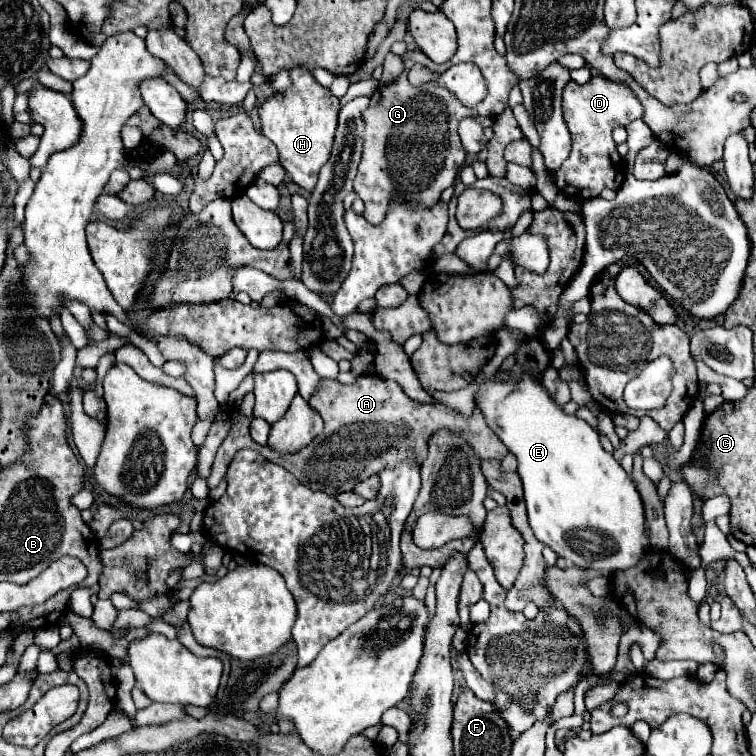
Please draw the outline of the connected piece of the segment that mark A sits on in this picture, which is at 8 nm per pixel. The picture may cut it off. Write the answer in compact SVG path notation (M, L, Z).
M377 374L359 376L353 384L339 384L337 380L321 380L319 392L309 402L311 408L321 414L325 430L305 450L291 456L281 456L269 446L259 446L257 442L253 442L249 436L251 418L231 410L229 412L231 428L217 450L213 470L207 480L209 490L213 490L225 478L229 462L243 448L257 450L269 462L275 462L285 470L289 470L307 488L331 496L349 492L355 488L355 482L363 482L369 476L379 474L383 468L397 466L403 460L413 460L413 456L417 464L423 464L423 460L427 458L427 440L435 430L441 428L447 428L459 436L465 434L467 438L473 438L469 446L475 450L475 456L479 460L501 460L507 454L507 448L489 430L483 414L479 414L477 408L473 416L467 420L459 412L447 408L441 402L437 404L413 402L397 382L385 380Z

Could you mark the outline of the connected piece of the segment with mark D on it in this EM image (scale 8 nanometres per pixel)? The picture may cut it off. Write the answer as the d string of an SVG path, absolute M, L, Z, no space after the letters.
M595 76L587 84L569 82L563 90L563 118L571 133L572 148L569 158L557 172L553 172L553 182L559 192L585 202L597 198L603 188L619 190L625 180L625 164L617 152L611 132L617 126L627 126L641 116L643 106L635 98L635 94L621 82L611 82L603 76Z

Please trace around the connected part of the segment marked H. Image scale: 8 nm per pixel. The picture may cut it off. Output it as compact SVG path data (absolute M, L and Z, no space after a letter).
M295 66L289 72L291 86L269 96L261 108L261 132L279 148L279 162L287 170L289 178L305 188L313 190L317 184L317 174L321 166L329 160L333 136L337 128L339 100L331 90L323 88L305 66Z

